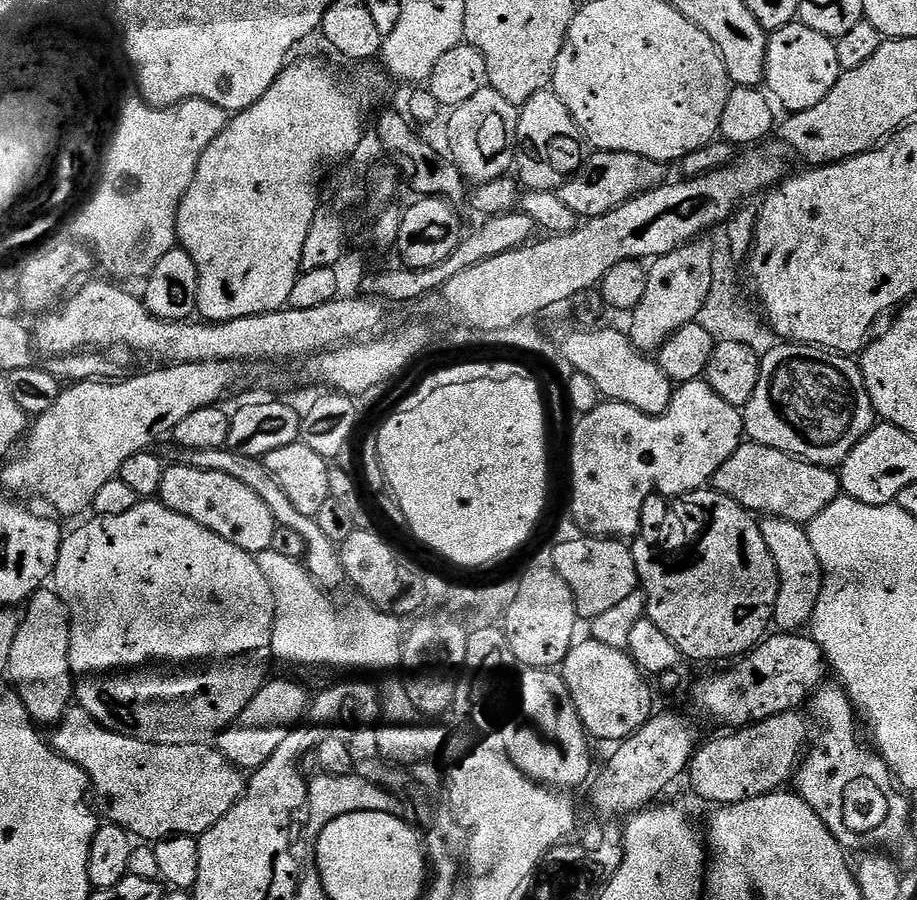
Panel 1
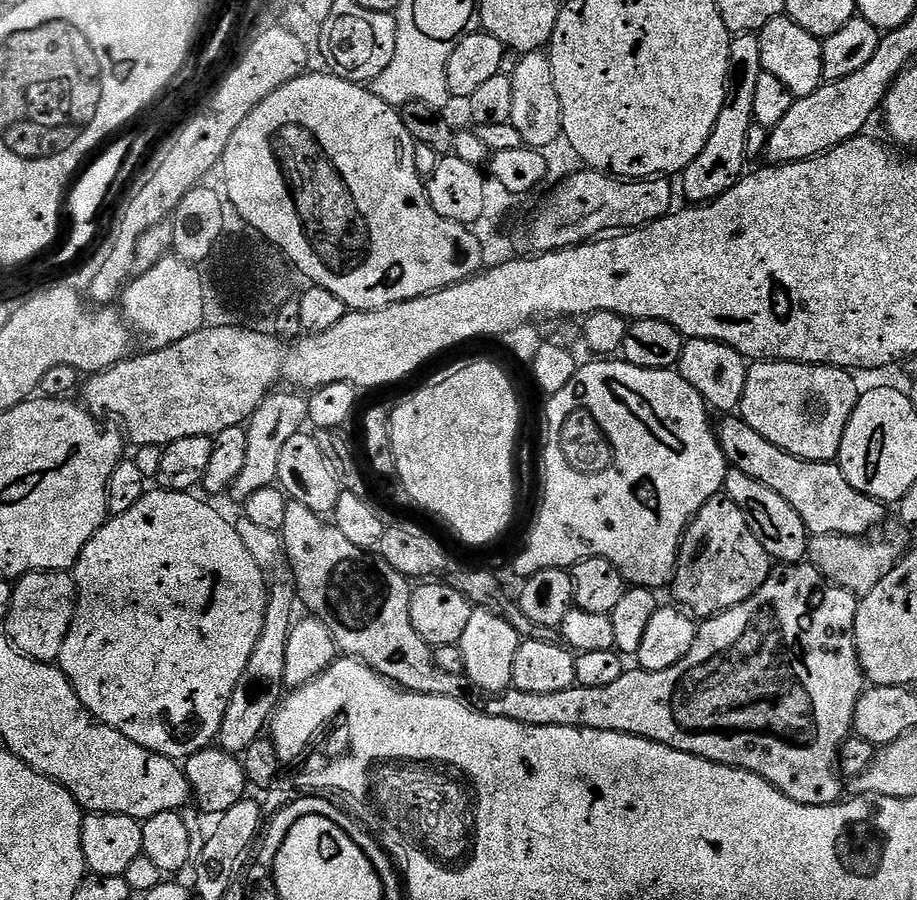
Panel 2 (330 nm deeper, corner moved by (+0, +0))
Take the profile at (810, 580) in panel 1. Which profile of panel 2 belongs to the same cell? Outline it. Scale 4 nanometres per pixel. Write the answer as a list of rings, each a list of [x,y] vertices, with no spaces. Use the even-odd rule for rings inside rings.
[[[732,470],[724,477],[723,491],[726,493],[727,499],[733,500],[744,511],[744,517],[748,519],[749,524],[754,526],[757,538],[764,543],[764,549],[773,561],[800,562],[809,555],[810,533],[808,527],[802,522],[798,510],[794,510],[794,506],[790,506],[790,502],[786,502],[786,498],[782,498],[777,492],[770,490],[770,486]]]

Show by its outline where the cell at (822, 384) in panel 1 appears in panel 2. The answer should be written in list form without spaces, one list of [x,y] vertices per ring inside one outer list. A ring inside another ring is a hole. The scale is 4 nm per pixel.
[[[756,362],[748,369],[739,415],[774,446],[802,460],[837,459],[846,426],[856,409],[853,373],[835,366],[799,362]]]

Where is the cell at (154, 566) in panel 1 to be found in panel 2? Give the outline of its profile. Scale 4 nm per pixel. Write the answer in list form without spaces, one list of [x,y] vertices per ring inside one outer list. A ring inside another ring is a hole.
[[[157,487],[155,491],[145,491],[144,497],[134,506],[130,506],[126,514],[118,514],[105,520],[94,538],[86,542],[74,569],[78,593],[76,617],[66,634],[58,667],[71,682],[72,689],[78,694],[84,707],[101,724],[109,724],[114,730],[126,734],[130,742],[138,742],[138,746],[146,750],[183,762],[197,752],[204,751],[217,739],[227,707],[230,706],[231,696],[250,662],[250,656],[263,628],[270,584],[264,581],[265,569],[261,568],[254,554],[250,554],[246,542],[242,542],[235,523],[231,519],[228,521],[218,509],[211,508],[207,499],[199,500],[192,492],[169,492],[162,487]]]

